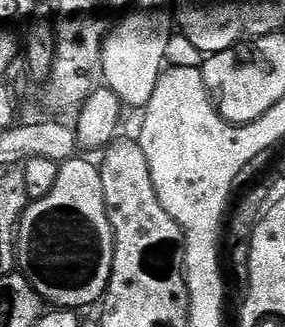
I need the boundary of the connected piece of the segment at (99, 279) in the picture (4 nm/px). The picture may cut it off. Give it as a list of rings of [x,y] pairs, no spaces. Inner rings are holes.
[[[76,155],[70,161],[64,161],[59,166],[57,183],[53,183],[53,191],[41,199],[32,201],[19,224],[19,263],[28,283],[38,292],[44,302],[55,307],[66,307],[72,311],[82,310],[82,305],[102,302],[107,291],[113,267],[113,251],[115,240],[109,223],[109,215],[105,207],[105,195],[101,191],[101,175],[99,166],[93,160],[82,161],[82,156]]]

